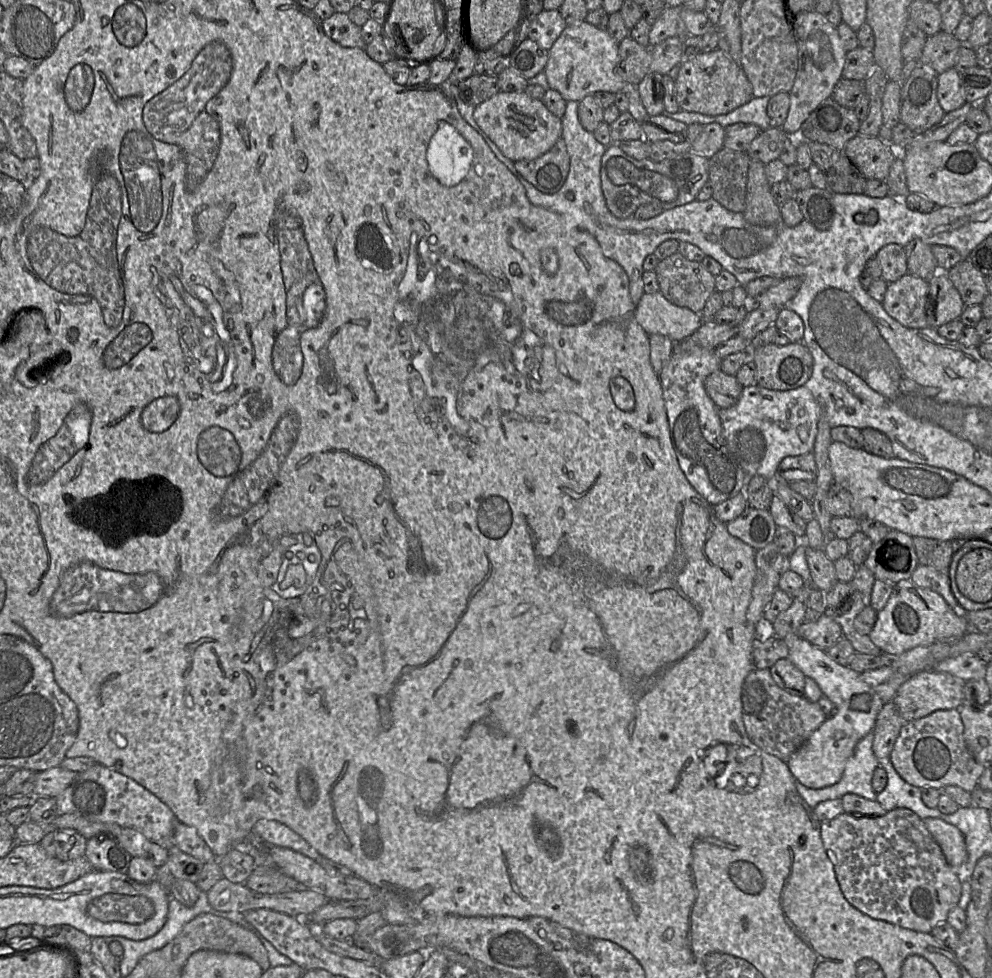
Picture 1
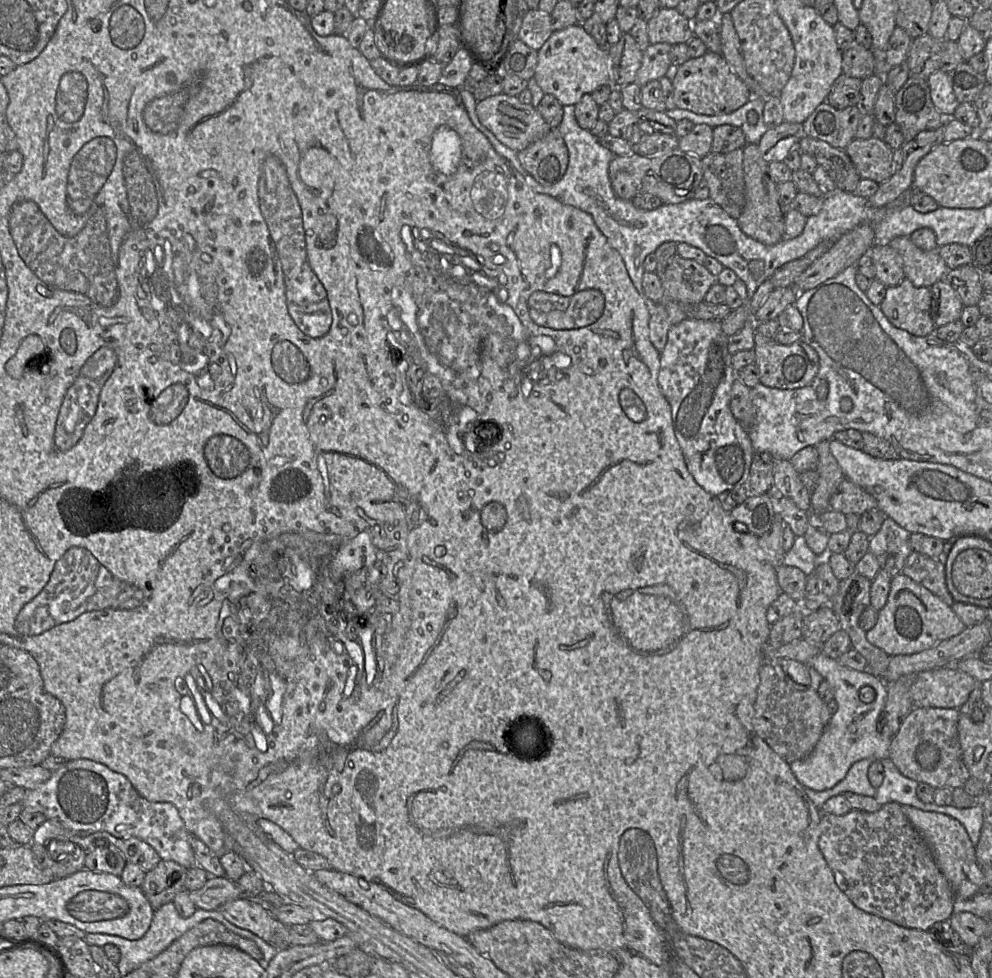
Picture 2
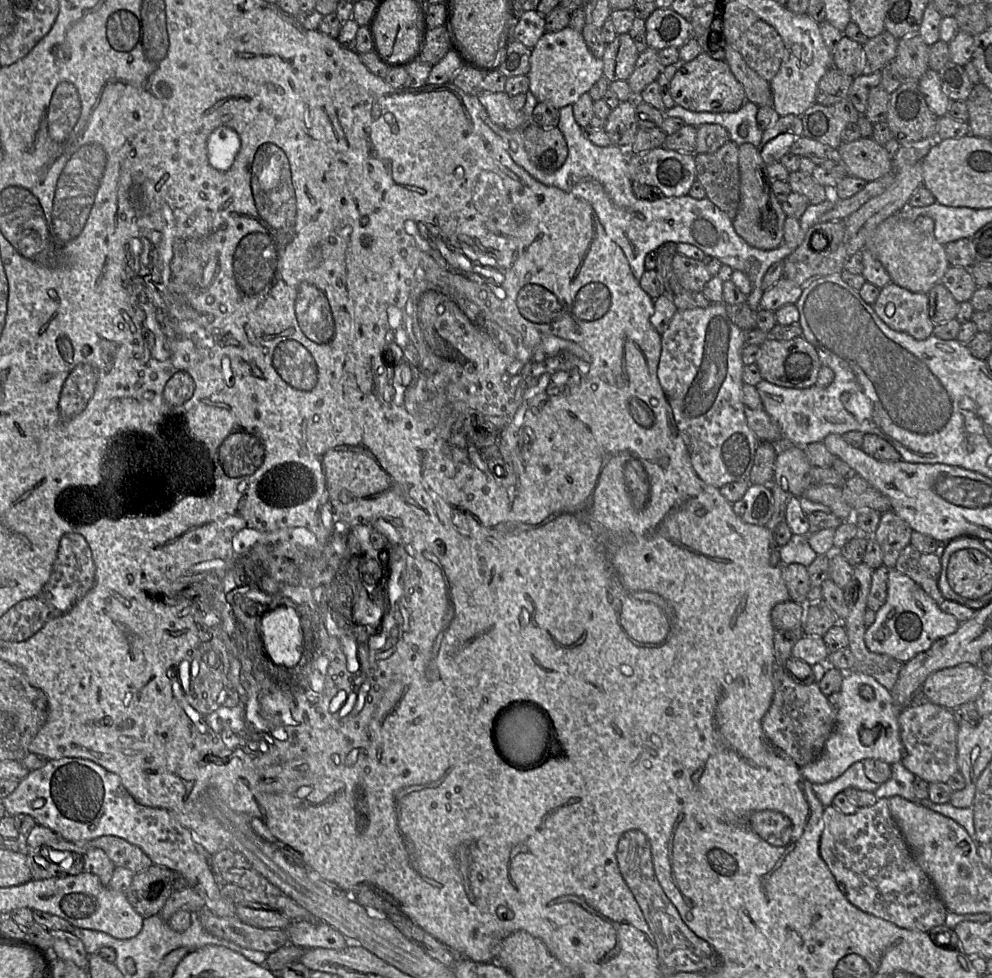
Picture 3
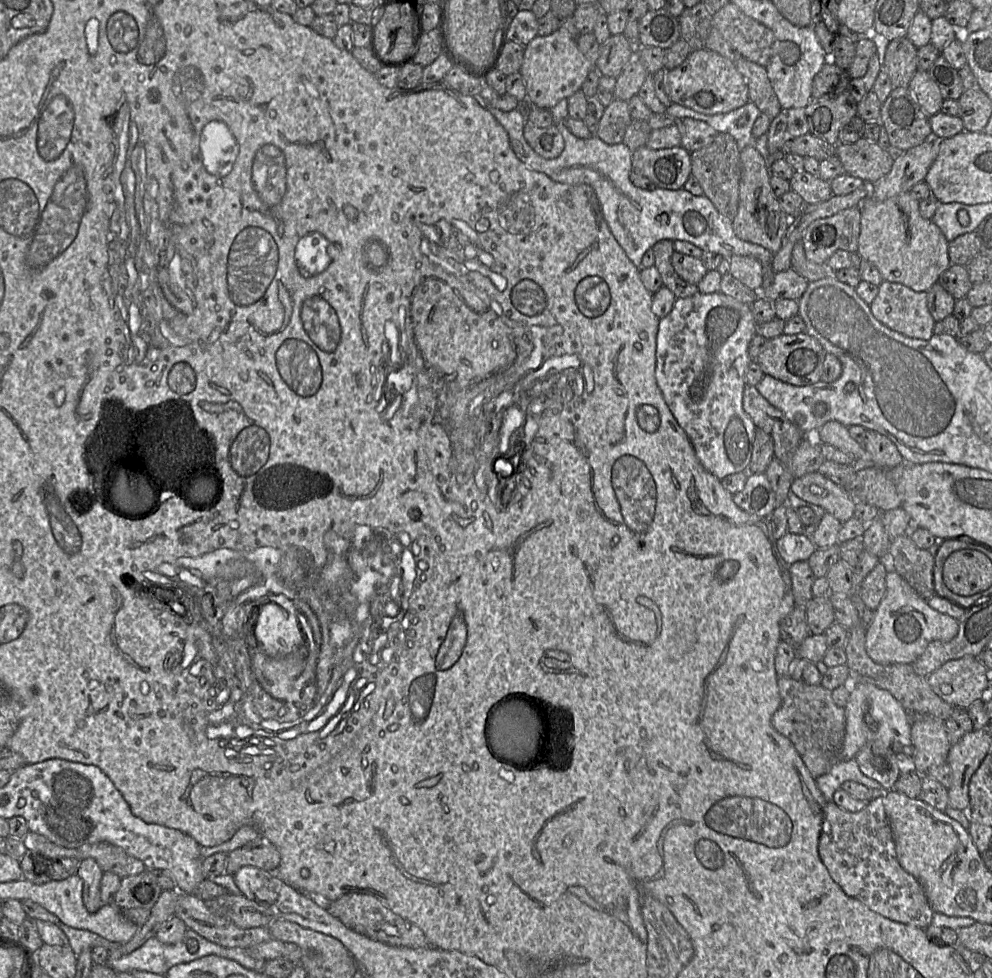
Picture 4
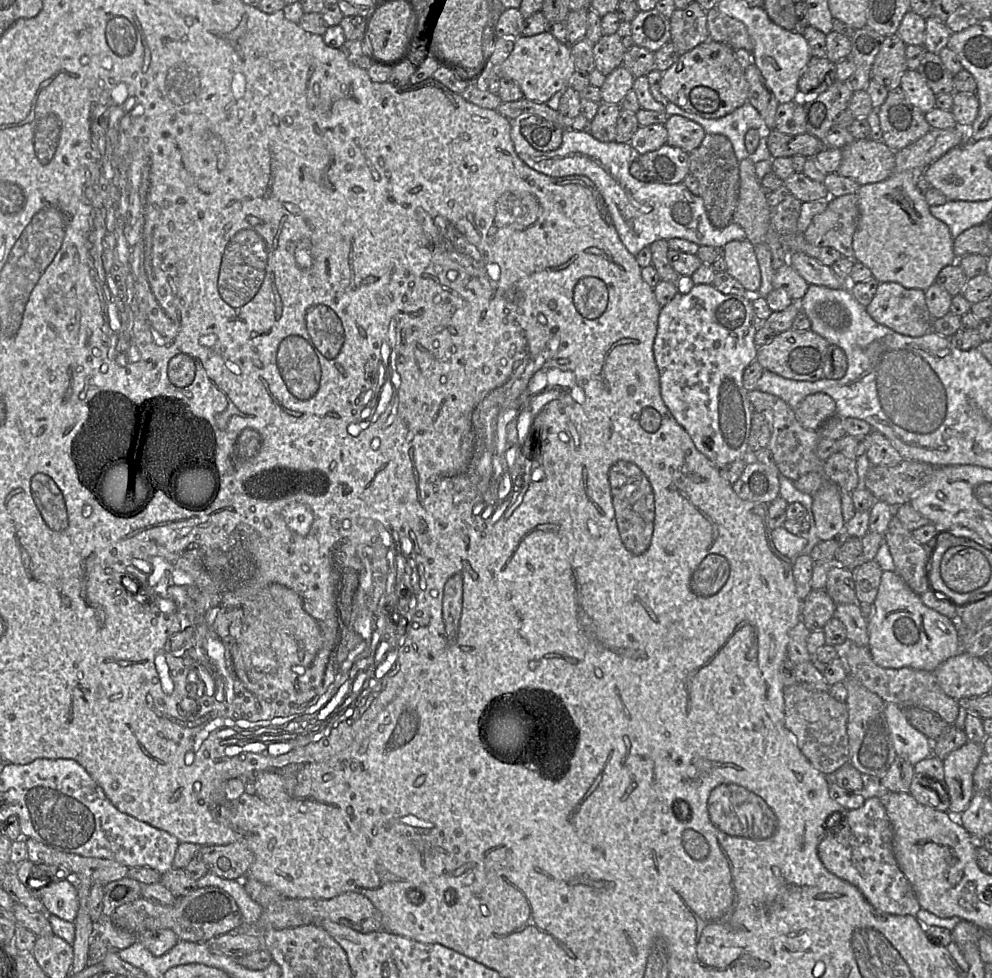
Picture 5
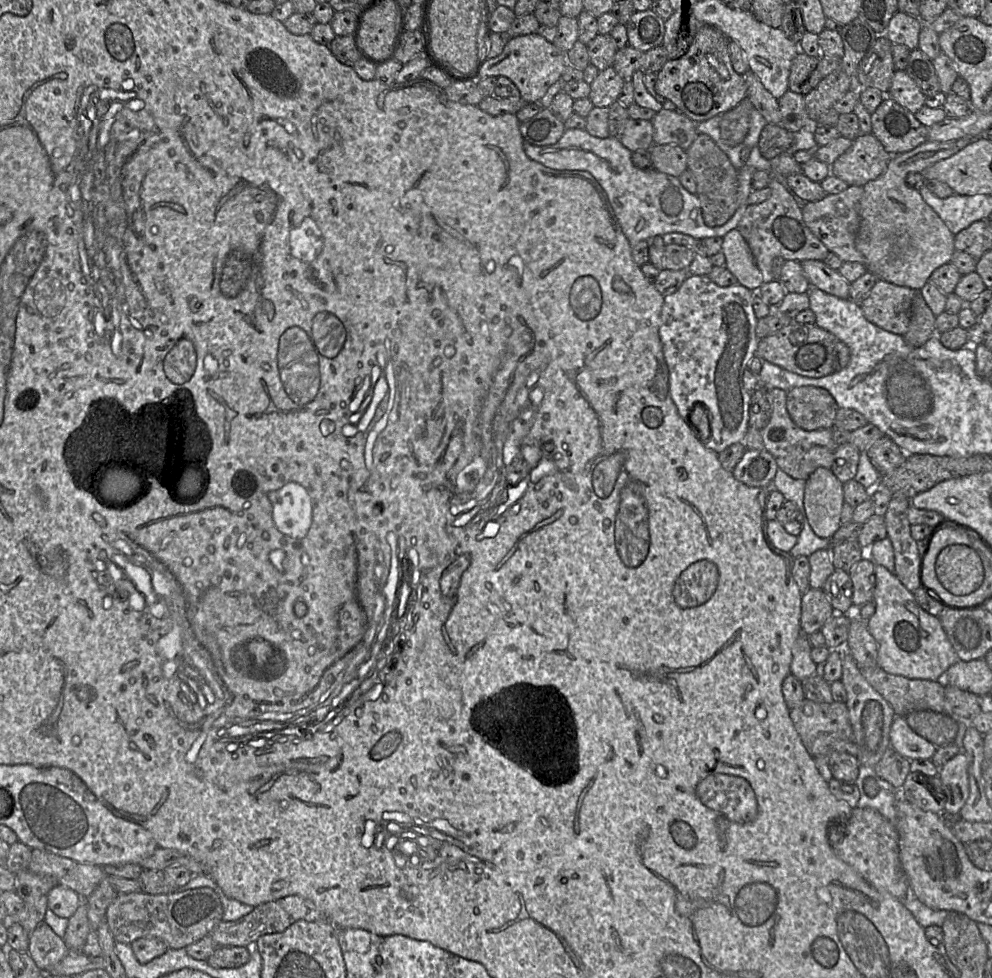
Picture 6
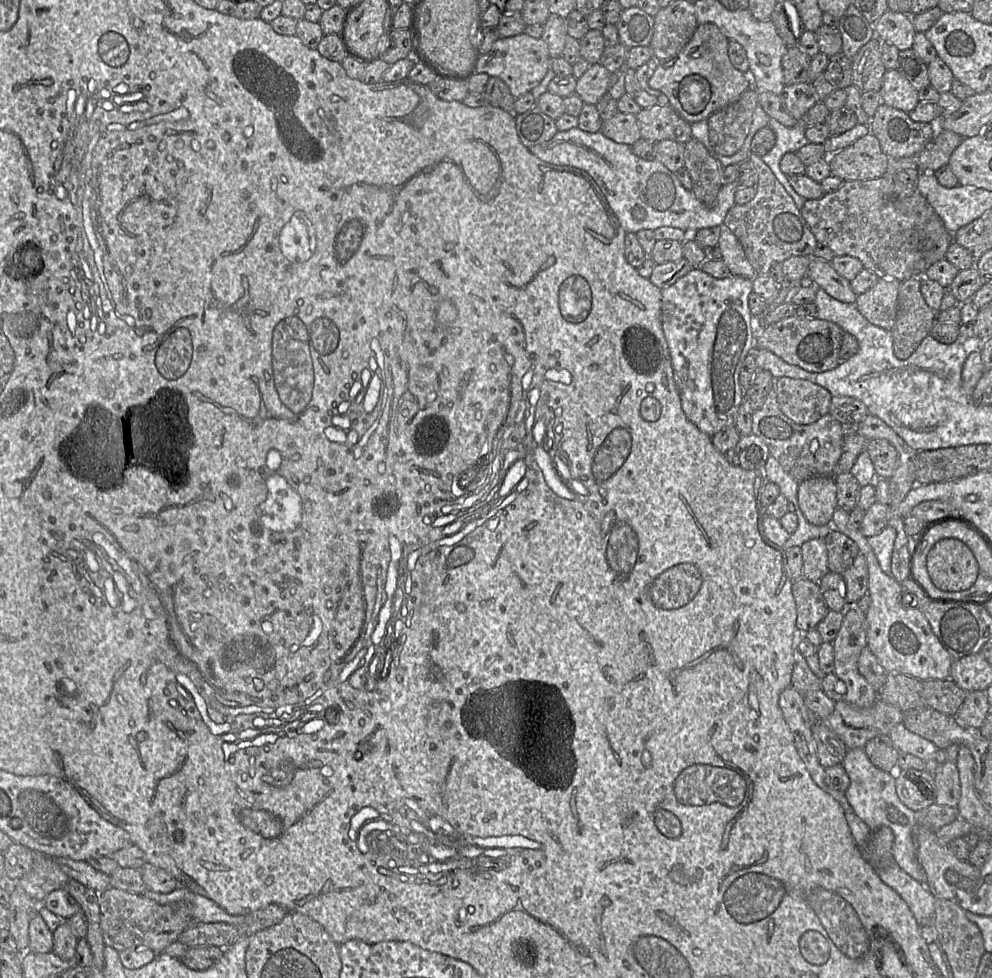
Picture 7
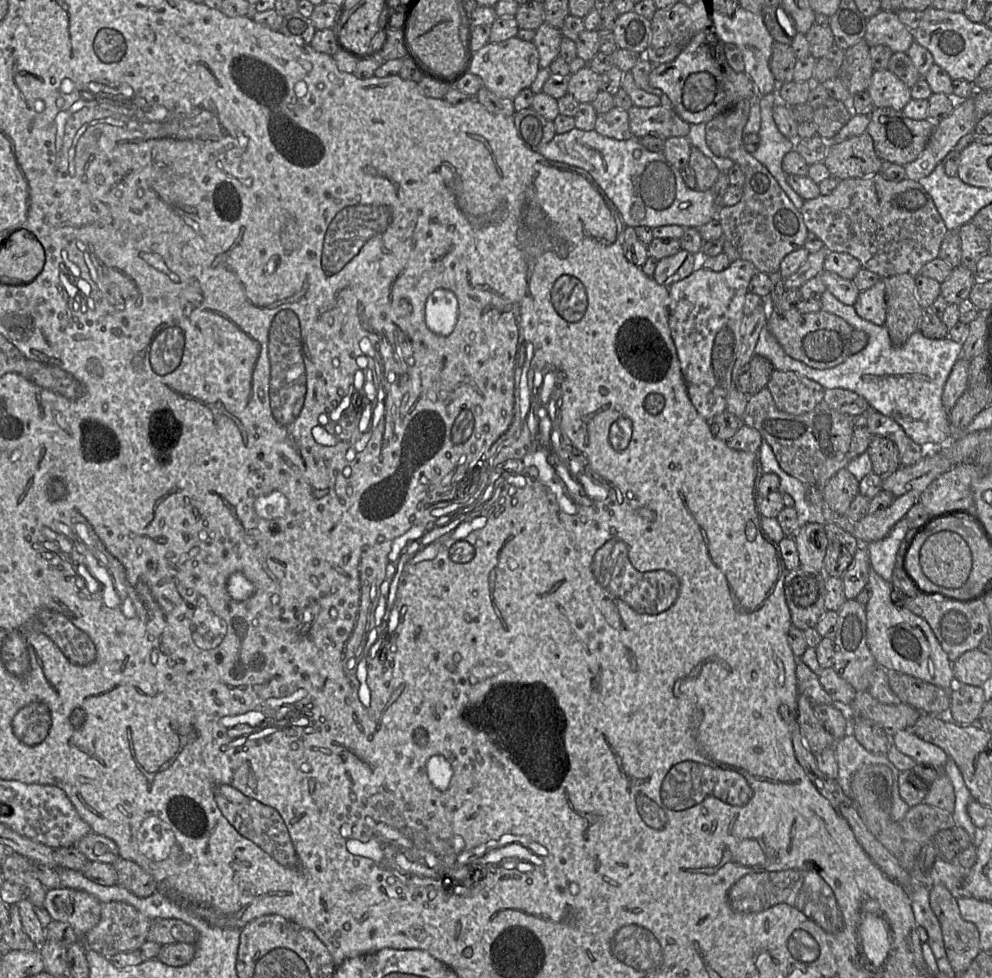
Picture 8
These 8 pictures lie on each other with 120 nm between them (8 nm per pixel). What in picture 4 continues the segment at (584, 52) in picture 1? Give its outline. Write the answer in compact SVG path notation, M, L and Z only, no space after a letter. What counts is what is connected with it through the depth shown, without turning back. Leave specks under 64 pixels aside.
M559 28L546 36L537 35L524 47L519 73L525 82L527 102L532 106L551 109L580 90L592 69L595 68L579 49L576 38Z

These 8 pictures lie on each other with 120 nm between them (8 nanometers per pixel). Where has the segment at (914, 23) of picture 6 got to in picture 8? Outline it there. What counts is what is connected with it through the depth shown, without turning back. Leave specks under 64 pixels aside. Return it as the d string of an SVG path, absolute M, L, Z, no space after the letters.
M880 10L867 20L864 41L870 46L887 46L893 53L907 52L914 42L913 31L898 17L898 12Z

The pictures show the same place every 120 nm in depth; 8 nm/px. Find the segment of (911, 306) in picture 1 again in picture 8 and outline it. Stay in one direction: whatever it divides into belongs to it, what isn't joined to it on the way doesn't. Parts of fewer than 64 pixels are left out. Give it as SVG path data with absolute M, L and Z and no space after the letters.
M880 279L871 288L860 292L853 307L862 319L878 326L884 326L886 320L884 280Z

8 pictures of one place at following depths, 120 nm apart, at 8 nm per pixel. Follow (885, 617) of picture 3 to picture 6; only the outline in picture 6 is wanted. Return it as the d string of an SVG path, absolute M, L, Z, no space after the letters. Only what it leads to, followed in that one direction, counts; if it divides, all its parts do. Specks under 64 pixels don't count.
M874 563L876 583L873 592L875 612L867 620L867 628L877 643L877 666L885 672L912 679L943 680L947 669L958 661L940 620L925 612L917 604L913 593L907 590L894 573Z

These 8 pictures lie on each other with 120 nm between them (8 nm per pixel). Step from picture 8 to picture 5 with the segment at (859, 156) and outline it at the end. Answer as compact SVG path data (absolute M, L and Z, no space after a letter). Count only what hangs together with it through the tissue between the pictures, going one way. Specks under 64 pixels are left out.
M872 139L854 140L841 150L842 160L835 173L854 180L860 186L881 182L895 171L895 152L882 141Z

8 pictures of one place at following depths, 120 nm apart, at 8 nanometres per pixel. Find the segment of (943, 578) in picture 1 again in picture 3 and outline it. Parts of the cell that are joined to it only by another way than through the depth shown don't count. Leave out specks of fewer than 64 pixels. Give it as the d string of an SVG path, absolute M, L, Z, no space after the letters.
M909 544L900 553L894 569L912 579L938 605L945 601L939 589L941 558L937 553L924 554Z

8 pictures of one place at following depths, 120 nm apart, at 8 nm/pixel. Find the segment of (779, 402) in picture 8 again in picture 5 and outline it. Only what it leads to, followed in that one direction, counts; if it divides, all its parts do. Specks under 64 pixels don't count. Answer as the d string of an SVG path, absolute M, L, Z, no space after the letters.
M819 392L805 397L793 410L805 429L818 430L836 415L836 403L829 395Z

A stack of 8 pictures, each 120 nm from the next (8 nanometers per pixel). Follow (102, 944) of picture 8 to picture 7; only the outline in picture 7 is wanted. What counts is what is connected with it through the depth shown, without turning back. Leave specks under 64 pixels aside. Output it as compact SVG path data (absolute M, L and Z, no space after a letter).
M108 888L99 893L100 929L105 946L119 953L128 949L151 949L157 955L178 941L181 933L194 921L190 906L184 901L160 905L142 894Z

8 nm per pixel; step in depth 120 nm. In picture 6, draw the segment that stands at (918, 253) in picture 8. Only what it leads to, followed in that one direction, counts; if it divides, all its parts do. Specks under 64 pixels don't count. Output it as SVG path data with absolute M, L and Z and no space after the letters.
M848 186L837 194L825 195L824 198L802 204L804 222L812 234L843 262L857 262L865 265L864 256L856 249L855 240L860 227L860 202L863 186Z

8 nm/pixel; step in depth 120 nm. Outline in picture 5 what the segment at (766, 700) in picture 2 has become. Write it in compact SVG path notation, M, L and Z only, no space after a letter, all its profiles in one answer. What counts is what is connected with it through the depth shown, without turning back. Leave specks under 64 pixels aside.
M796 683L784 686L785 726L795 735L797 745L809 762L824 775L832 775L850 761L847 733L848 708L829 691L810 691Z

